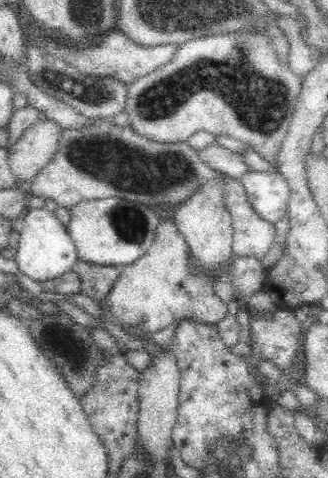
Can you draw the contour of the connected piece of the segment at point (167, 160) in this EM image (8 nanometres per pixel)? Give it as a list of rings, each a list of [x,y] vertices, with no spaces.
[[[109,118],[91,127],[63,130],[53,160],[27,187],[29,196],[53,199],[70,210],[87,199],[119,198],[150,207],[185,203],[202,184],[221,175],[209,168],[188,143],[156,143],[138,135],[131,125],[120,128]]]

